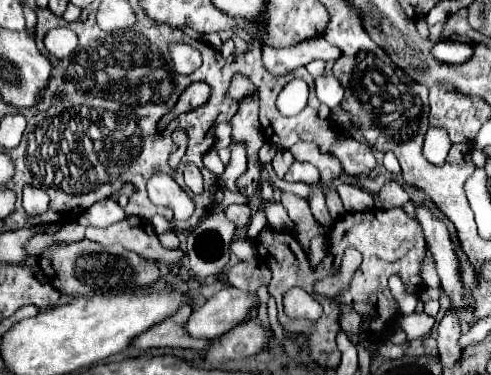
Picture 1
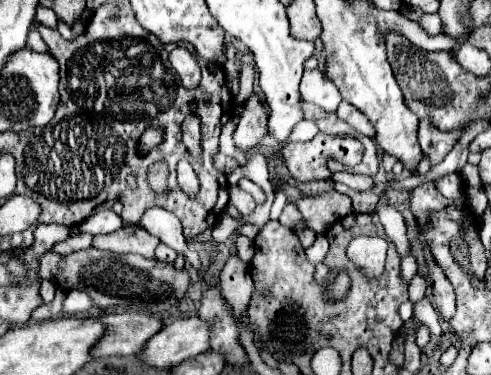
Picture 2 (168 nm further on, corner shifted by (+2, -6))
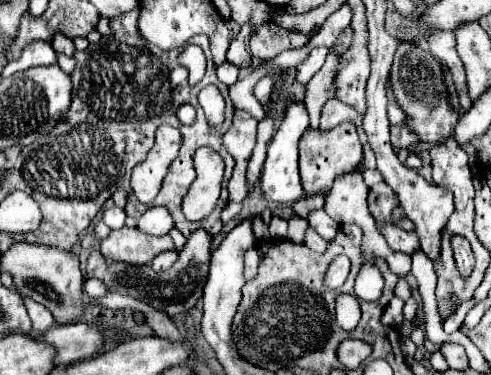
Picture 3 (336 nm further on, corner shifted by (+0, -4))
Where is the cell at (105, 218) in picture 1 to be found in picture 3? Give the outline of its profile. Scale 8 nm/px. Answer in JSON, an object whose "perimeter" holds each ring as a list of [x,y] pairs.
{"perimeter":[[[110,206],[110,208],[104,212],[102,220],[104,220],[112,230],[118,230],[118,228],[124,226],[126,212],[124,212],[124,208],[120,208],[120,206]]]}

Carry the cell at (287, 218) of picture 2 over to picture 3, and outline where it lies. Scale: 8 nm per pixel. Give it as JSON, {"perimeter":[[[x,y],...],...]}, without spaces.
{"perimeter":[[[292,216],[288,218],[288,238],[296,244],[302,244],[304,242],[304,232],[308,228],[308,222],[300,216]]]}

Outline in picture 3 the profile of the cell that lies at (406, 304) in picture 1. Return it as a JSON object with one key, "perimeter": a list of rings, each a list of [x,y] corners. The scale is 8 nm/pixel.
{"perimeter":[[[392,298],[388,302],[388,306],[384,308],[384,312],[380,316],[380,322],[384,326],[398,326],[402,322],[402,306],[404,306],[404,302],[400,298]]]}

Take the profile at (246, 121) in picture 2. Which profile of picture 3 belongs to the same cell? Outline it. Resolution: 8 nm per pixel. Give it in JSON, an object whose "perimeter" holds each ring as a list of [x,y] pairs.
{"perimeter":[[[267,75],[266,78],[262,78],[262,80],[256,84],[256,90],[254,90],[254,92],[256,92],[256,98],[258,98],[260,102],[268,102],[273,86],[274,78],[272,78],[272,76]]]}

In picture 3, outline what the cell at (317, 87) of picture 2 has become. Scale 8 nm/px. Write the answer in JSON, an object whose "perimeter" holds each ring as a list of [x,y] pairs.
{"perimeter":[[[312,48],[310,54],[306,56],[306,60],[296,68],[296,80],[306,84],[322,68],[326,54],[328,54],[328,48]]]}

